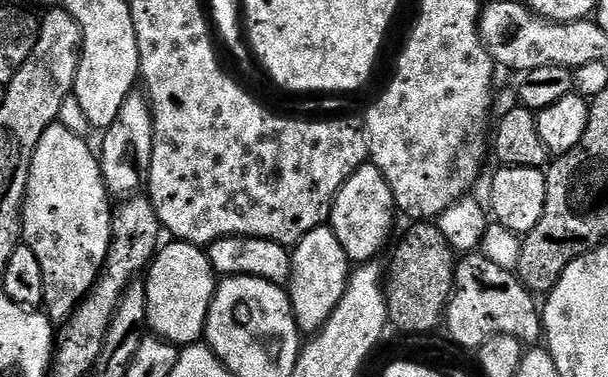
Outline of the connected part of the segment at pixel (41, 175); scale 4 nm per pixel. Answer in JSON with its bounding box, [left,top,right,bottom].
[21,124,114,324]

